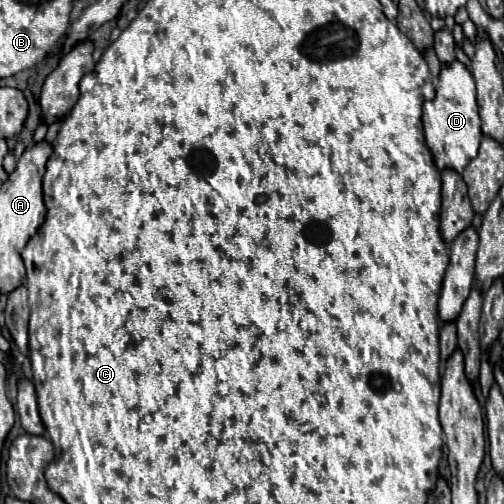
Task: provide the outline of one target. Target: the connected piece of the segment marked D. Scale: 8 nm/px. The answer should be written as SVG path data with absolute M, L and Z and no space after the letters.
M455 60L451 64L441 66L435 86L435 98L423 104L423 128L427 146L433 152L439 170L453 168L457 172L463 172L469 160L475 158L483 140L483 132L475 100L475 80L473 74L465 68L465 64Z

